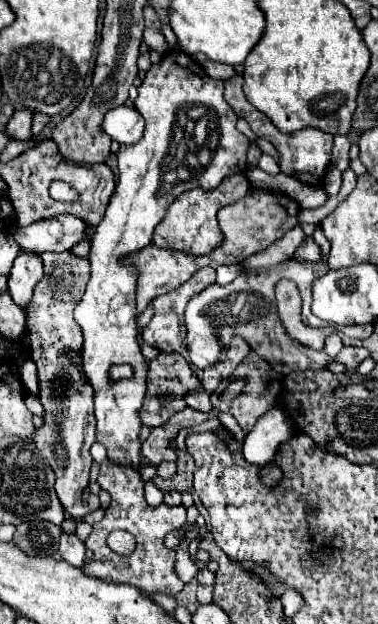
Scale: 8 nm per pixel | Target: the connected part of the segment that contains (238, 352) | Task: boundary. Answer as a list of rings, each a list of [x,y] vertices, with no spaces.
[[[233,337],[229,357],[227,357],[223,363],[217,363],[217,371],[232,373],[233,369],[241,363],[241,359],[247,355],[247,351],[249,351],[249,345],[247,345],[241,337]]]

